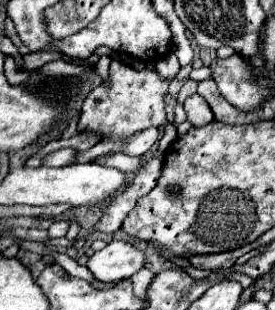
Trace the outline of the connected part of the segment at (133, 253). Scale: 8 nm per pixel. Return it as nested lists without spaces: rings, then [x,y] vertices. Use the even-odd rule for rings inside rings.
[[[110,241],[102,251],[88,259],[88,269],[104,283],[132,277],[144,267],[146,253],[126,241]]]

